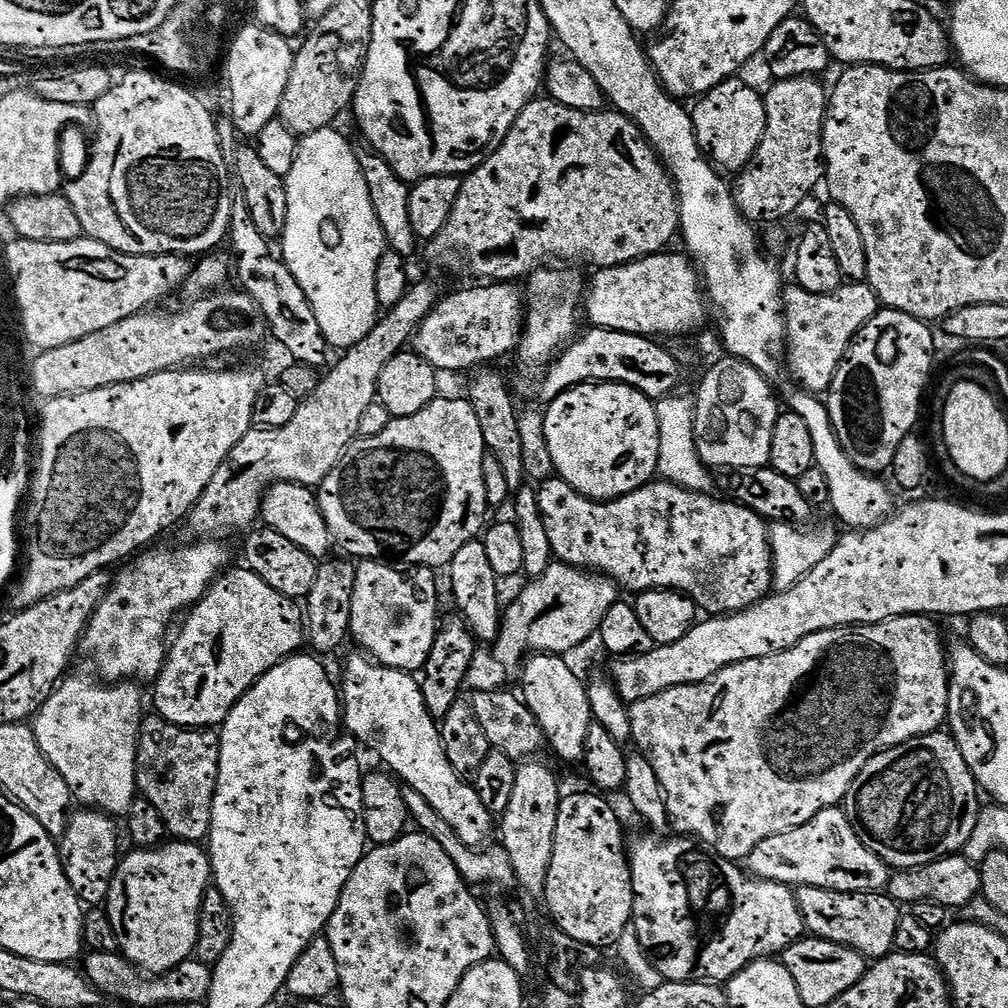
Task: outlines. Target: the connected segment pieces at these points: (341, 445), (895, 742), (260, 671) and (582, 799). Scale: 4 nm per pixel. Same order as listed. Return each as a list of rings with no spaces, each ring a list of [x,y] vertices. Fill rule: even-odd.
[[[434,280],[411,285],[402,300],[377,319],[374,330],[327,369],[328,377],[309,394],[308,401],[301,403],[286,426],[278,429],[256,426],[247,432],[242,442],[230,450],[222,466],[218,466],[214,478],[210,478],[206,490],[188,513],[186,524],[192,527],[193,537],[224,538],[227,532],[255,525],[264,494],[273,484],[323,485],[324,479],[336,469],[340,457],[360,436],[366,406],[377,403],[376,387],[382,366],[409,347],[416,329],[436,308],[443,294],[444,290]]]
[[[911,615],[895,616],[893,620],[883,620],[877,624],[827,628],[802,638],[802,642],[784,652],[726,666],[717,676],[711,676],[700,684],[683,684],[635,701],[628,713],[632,723],[632,740],[635,747],[652,761],[654,774],[658,774],[658,782],[664,791],[669,817],[675,823],[677,820],[685,828],[681,828],[685,833],[705,845],[708,843],[721,856],[716,855],[721,861],[744,862],[758,842],[766,842],[766,838],[774,834],[782,834],[810,822],[810,818],[814,818],[823,808],[837,807],[847,797],[854,778],[858,778],[862,766],[866,766],[870,758],[885,748],[893,748],[919,736],[928,736],[947,721],[950,664],[946,659],[946,648],[940,645],[940,632],[936,624],[937,621],[931,616]]]
[[[239,566],[233,572],[225,571],[223,574],[213,580],[212,585],[208,587],[208,591],[203,600],[200,600],[187,613],[188,621],[184,624],[184,629],[176,636],[176,641],[171,641],[170,647],[166,652],[164,669],[161,670],[159,676],[154,681],[156,687],[156,708],[155,711],[164,720],[169,720],[171,724],[177,724],[183,728],[210,728],[215,729],[217,726],[223,725],[224,719],[230,714],[230,710],[234,705],[246,695],[252,687],[254,687],[263,676],[274,666],[278,666],[283,660],[288,659],[299,653],[306,644],[306,616],[295,599],[278,594],[278,590],[274,590],[266,582],[262,582],[262,578],[258,578],[258,574],[254,574],[247,566]]]
[[[576,792],[561,799],[543,899],[548,900],[555,927],[580,943],[603,950],[607,944],[615,945],[633,923],[632,866],[615,810],[603,795],[595,795]]]

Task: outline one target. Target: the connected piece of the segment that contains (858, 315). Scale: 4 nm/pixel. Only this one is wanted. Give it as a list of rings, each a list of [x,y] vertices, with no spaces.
[[[844,282],[836,292],[808,296],[801,304],[785,303],[786,364],[797,385],[813,394],[827,393],[852,341],[881,308],[880,299],[864,282]]]

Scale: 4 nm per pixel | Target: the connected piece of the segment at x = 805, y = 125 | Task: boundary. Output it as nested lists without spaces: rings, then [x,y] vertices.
[[[799,76],[798,78],[790,78],[789,80],[776,80],[773,83],[773,88],[766,92],[764,96],[764,109],[766,110],[766,130],[762,142],[758,146],[758,150],[754,154],[752,161],[744,167],[739,173],[740,176],[734,180],[734,195],[736,197],[736,205],[741,214],[746,217],[753,225],[761,226],[760,224],[772,224],[775,220],[784,220],[791,212],[796,212],[800,208],[800,203],[815,190],[816,187],[821,187],[822,181],[826,176],[826,165],[824,163],[824,118],[828,114],[828,101],[830,99],[829,89],[823,88],[819,84],[819,79],[816,76]]]

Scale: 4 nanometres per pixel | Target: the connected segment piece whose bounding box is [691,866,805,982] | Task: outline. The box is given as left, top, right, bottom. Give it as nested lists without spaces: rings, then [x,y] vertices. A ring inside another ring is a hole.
[[[740,866],[724,868],[724,883],[731,896],[731,907],[723,917],[724,925],[716,940],[710,941],[708,949],[704,948],[696,959],[691,973],[691,979],[696,982],[727,982],[747,964],[779,957],[795,940],[805,935],[805,913],[798,906],[795,891],[789,885],[757,880]]]

